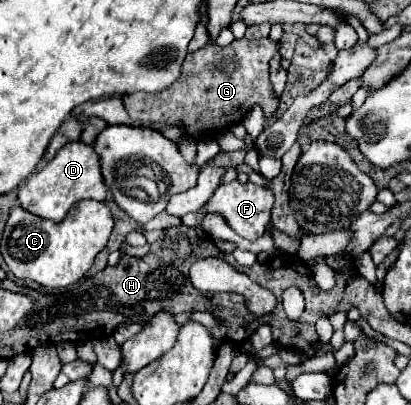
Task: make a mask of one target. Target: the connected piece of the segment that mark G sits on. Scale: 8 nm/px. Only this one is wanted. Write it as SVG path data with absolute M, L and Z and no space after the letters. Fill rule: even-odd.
M269 36L259 40L239 38L225 48L209 42L205 48L187 54L183 62L183 74L173 84L173 88L167 88L157 94L137 92L123 96L129 118L133 122L177 124L193 140L207 138L211 130L231 128L239 124L255 104L263 106L265 118L269 118L275 114L279 106L279 98L275 96L269 82L269 62L275 54L279 54L279 48L281 44L271 40ZM217 122L231 122L231 124L219 126Z

